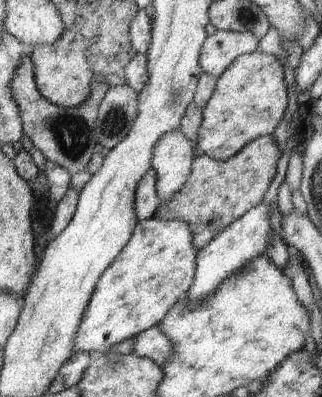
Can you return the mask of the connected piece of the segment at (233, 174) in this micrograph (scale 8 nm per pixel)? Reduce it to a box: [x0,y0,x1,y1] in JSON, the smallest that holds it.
[154,135,281,252]

